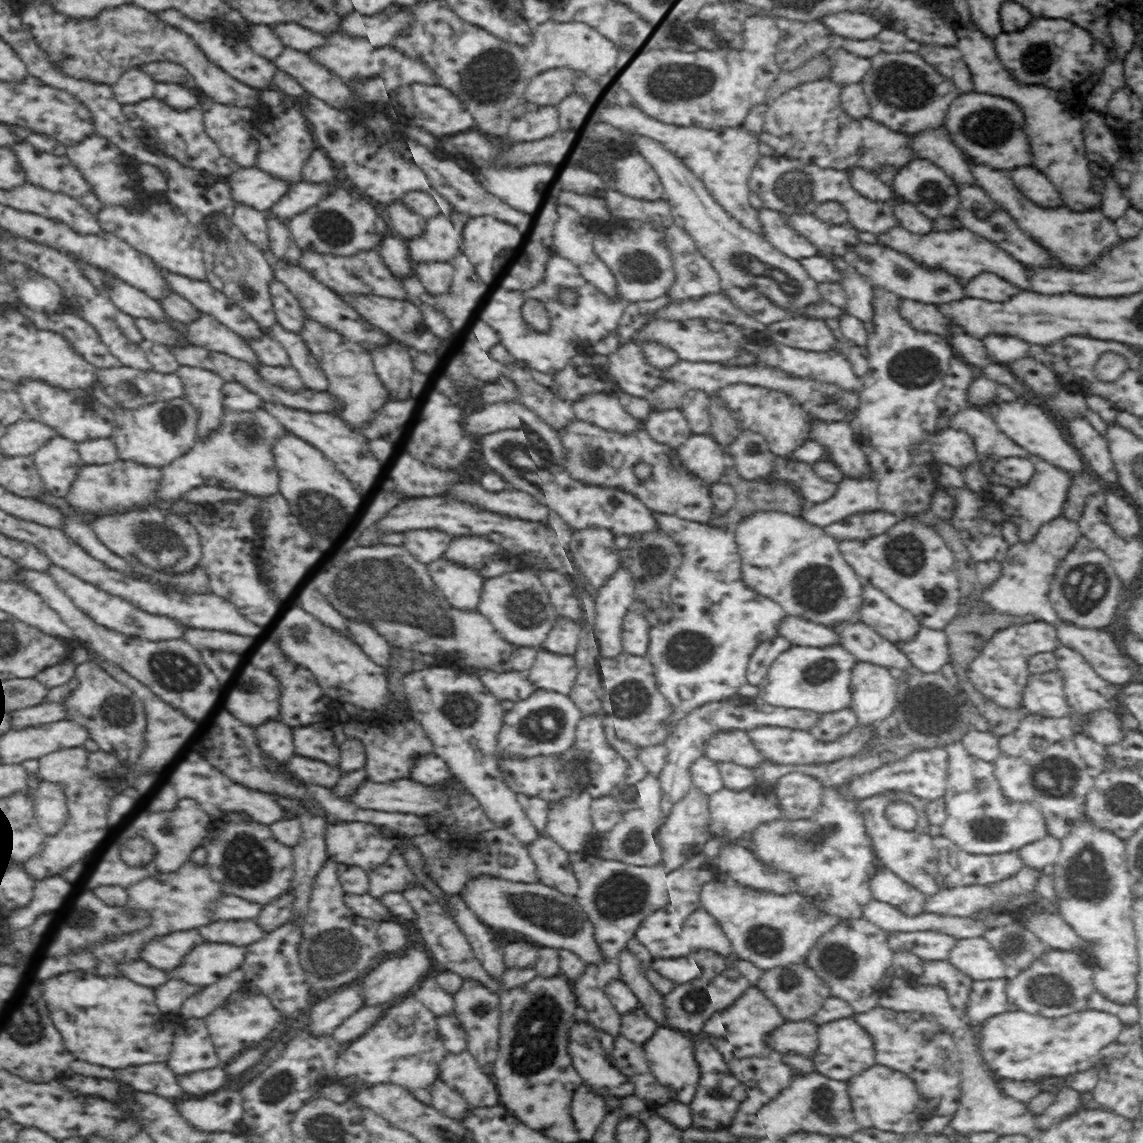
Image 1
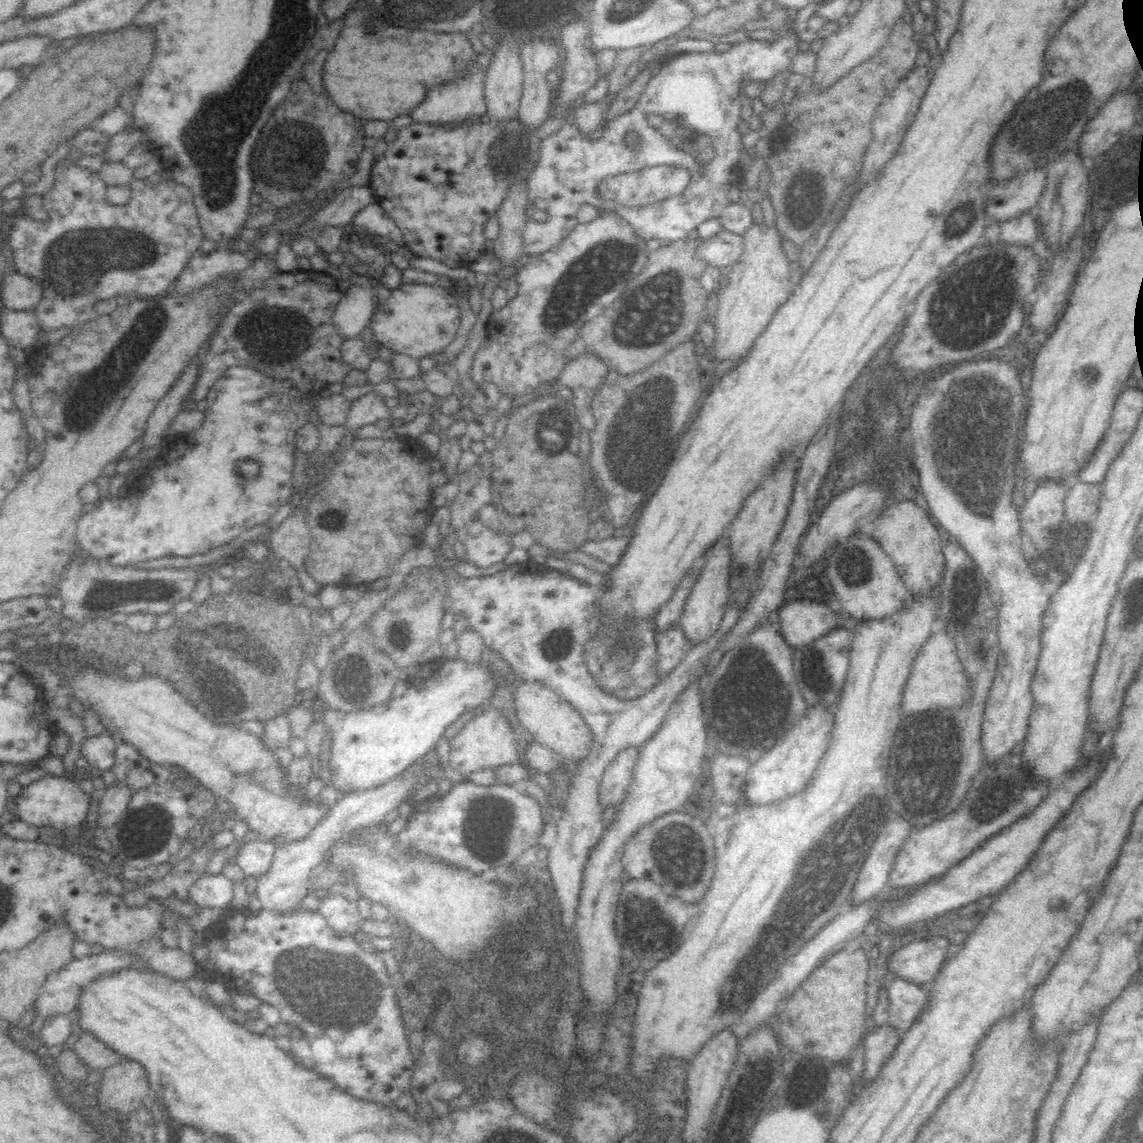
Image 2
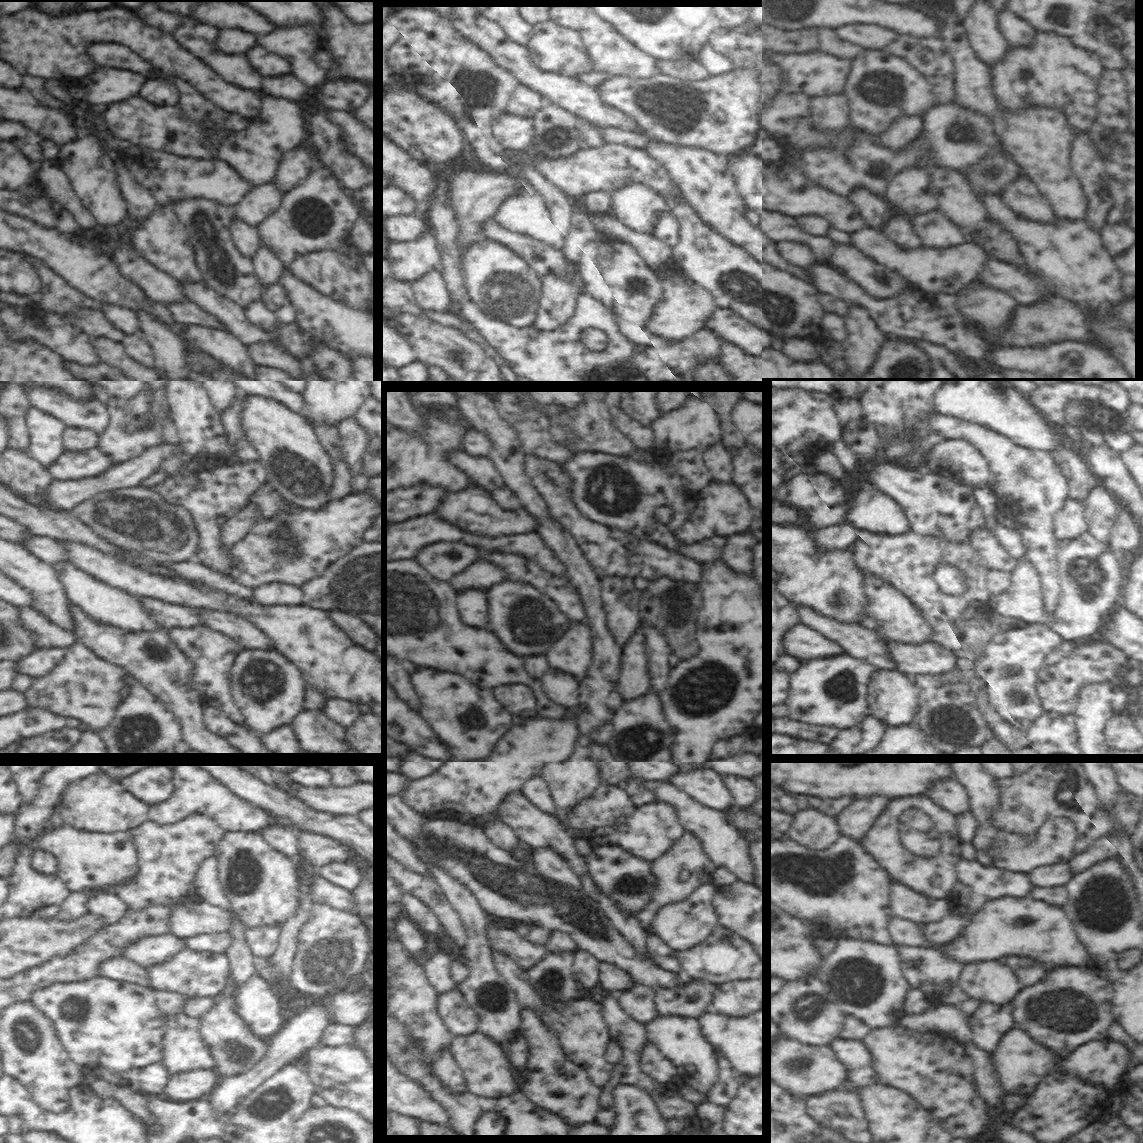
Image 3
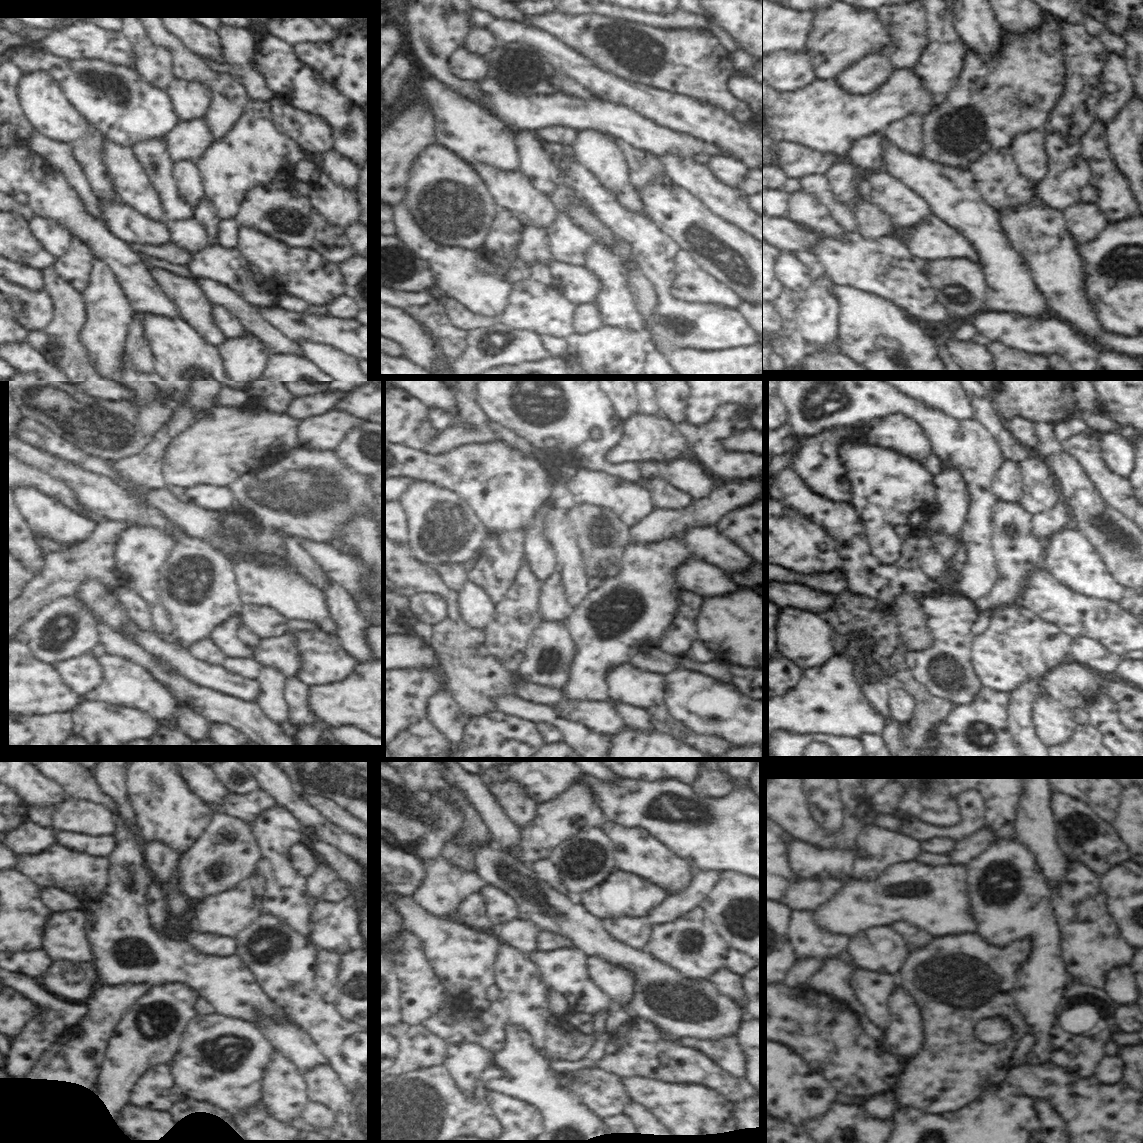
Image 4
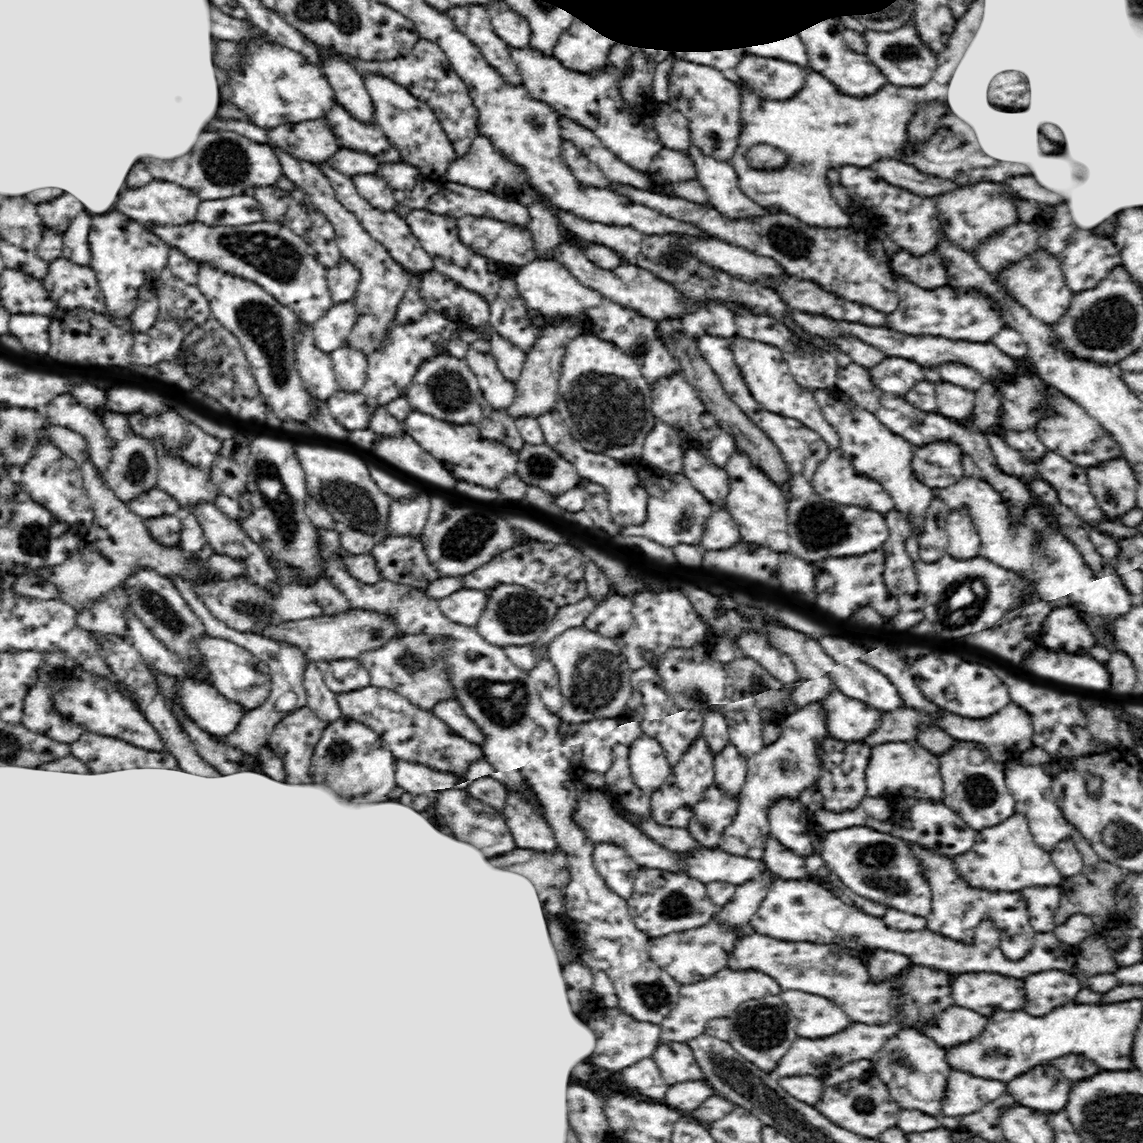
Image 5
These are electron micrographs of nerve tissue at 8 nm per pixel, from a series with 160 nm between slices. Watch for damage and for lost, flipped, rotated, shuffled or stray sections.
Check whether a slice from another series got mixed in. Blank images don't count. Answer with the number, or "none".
2

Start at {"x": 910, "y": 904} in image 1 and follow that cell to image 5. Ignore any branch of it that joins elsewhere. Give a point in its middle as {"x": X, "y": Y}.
{"x": 983, "y": 992}

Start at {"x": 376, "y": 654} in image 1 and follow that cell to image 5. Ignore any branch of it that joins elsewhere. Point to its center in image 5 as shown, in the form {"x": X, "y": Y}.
{"x": 523, "y": 814}

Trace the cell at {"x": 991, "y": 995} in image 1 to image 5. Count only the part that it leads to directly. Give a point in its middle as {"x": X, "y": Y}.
{"x": 1029, "y": 1129}

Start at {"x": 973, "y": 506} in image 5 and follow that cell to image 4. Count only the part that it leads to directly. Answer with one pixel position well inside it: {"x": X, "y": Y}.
{"x": 874, "y": 331}

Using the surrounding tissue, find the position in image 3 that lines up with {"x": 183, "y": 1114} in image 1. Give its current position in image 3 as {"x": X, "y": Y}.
{"x": 188, "y": 1119}

